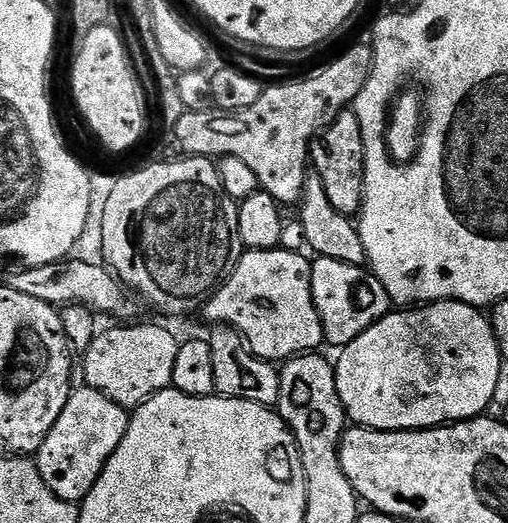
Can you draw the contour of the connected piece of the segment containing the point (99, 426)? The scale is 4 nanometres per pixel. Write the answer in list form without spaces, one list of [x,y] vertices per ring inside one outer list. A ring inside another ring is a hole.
[[[84,385],[70,394],[59,421],[47,433],[43,445],[37,450],[35,462],[43,481],[65,503],[80,504],[91,493],[95,481],[103,473],[105,463],[115,453],[119,441],[129,428],[131,418],[126,408],[120,407],[103,393]]]

